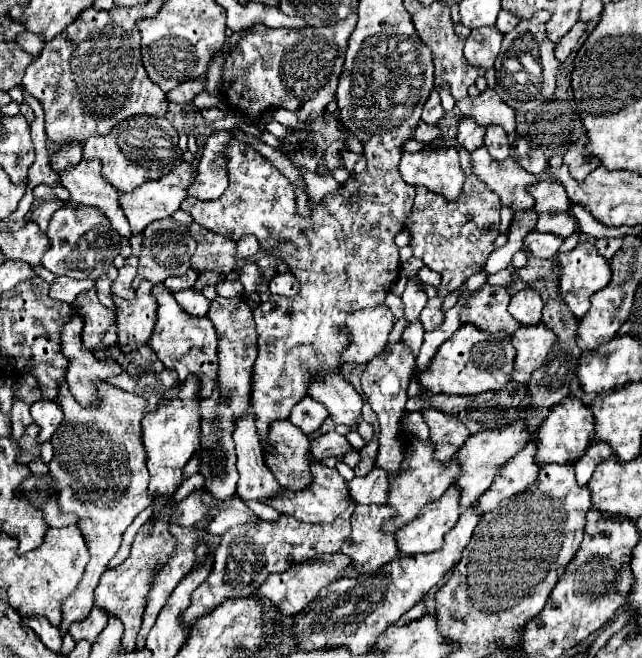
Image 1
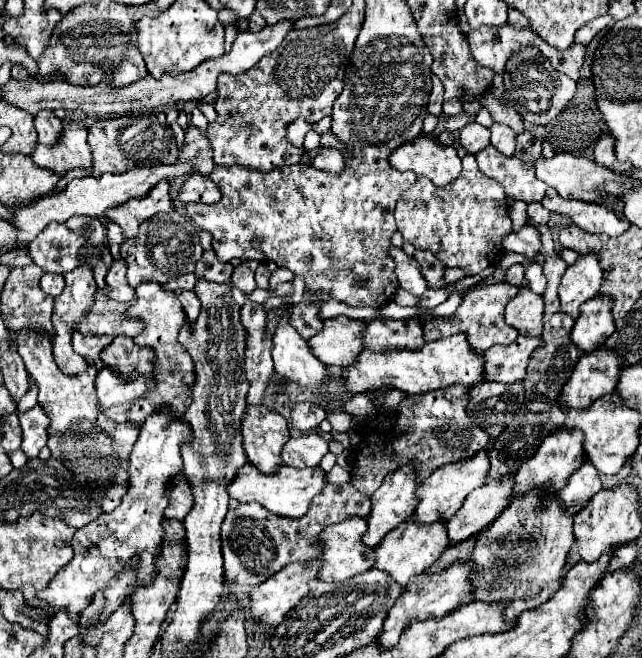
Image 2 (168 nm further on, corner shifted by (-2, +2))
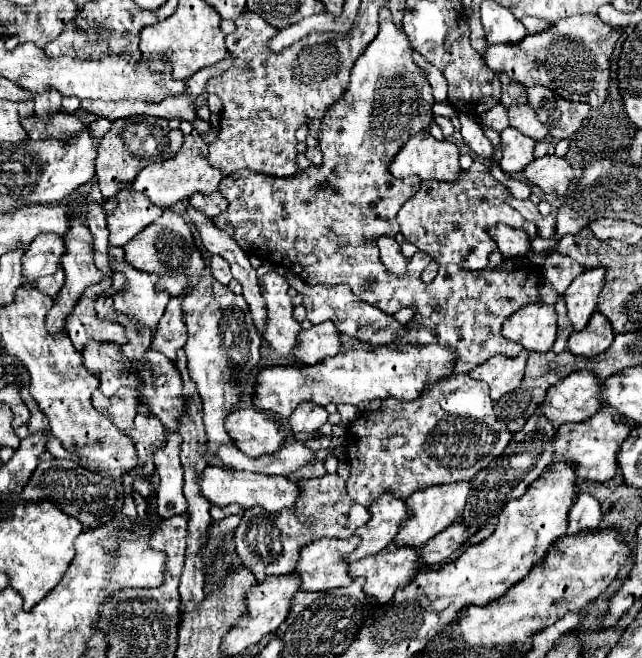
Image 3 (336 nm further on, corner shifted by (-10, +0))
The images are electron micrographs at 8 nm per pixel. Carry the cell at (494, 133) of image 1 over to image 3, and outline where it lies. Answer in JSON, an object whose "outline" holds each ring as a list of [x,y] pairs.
{"outline":[[[506,127],[502,133],[502,159],[500,159],[500,167],[506,173],[512,171],[522,171],[526,167],[526,163],[530,163],[532,157],[532,149],[534,149],[534,139],[526,137],[524,133],[520,133],[514,127]]]}

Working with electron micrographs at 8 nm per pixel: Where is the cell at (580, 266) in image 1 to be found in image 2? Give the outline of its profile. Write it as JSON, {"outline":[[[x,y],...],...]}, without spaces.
{"outline":[[[580,255],[574,265],[570,265],[558,287],[560,309],[570,317],[578,317],[578,307],[598,293],[602,283],[602,269],[598,255]]]}

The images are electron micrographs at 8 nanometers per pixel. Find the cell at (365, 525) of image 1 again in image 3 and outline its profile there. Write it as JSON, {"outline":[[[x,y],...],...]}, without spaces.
{"outline":[[[358,535],[348,539],[318,539],[304,545],[300,551],[296,573],[302,579],[300,591],[332,591],[348,587],[354,579],[350,577],[348,557],[360,543]]]}

